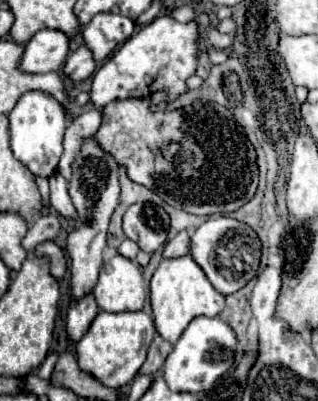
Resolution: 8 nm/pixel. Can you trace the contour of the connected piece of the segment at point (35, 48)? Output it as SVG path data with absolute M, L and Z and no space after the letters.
M44 28L32 36L24 48L20 70L30 74L46 74L60 70L70 52L70 38L60 30Z

